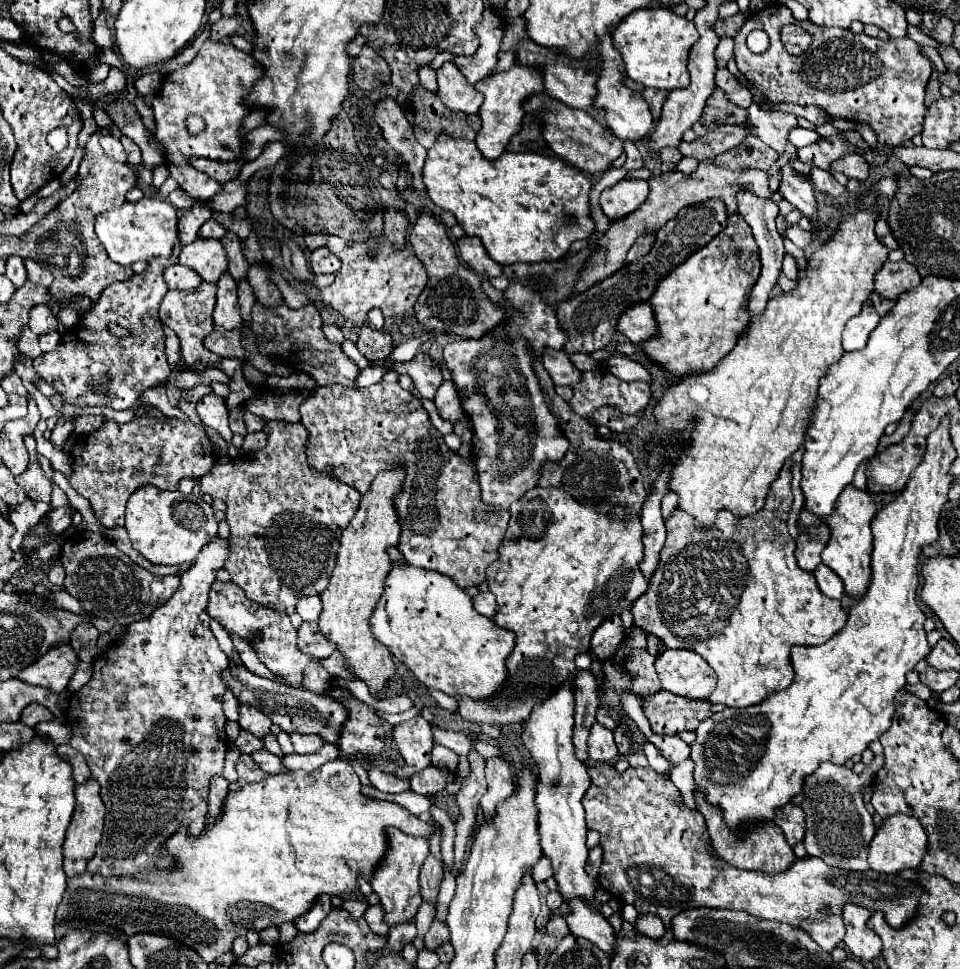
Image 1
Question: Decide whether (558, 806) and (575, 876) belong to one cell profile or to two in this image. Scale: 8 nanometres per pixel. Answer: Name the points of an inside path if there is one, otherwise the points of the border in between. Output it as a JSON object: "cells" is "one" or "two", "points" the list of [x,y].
{"cells":"one","points":[[576,842]]}

